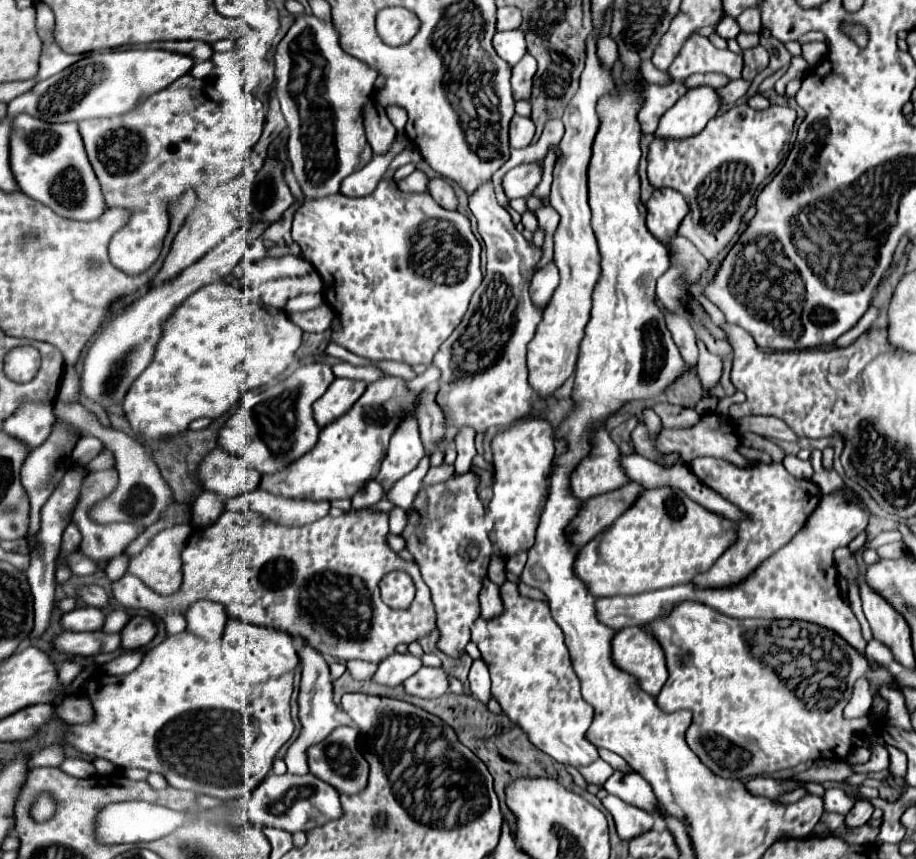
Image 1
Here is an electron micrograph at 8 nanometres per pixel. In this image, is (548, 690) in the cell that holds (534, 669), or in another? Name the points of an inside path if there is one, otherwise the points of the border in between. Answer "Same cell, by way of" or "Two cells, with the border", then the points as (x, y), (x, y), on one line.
Same cell, by way of (546, 679)

